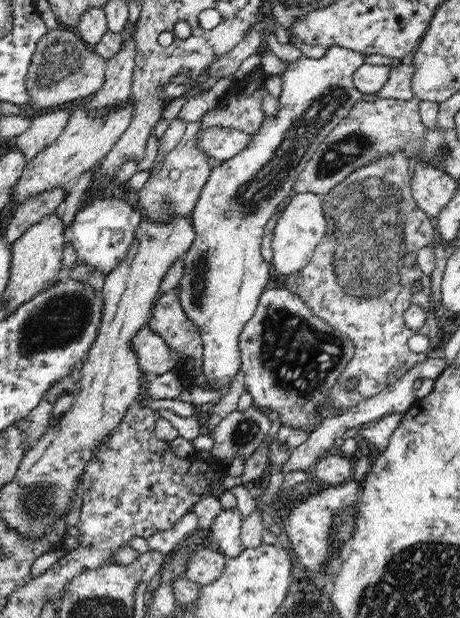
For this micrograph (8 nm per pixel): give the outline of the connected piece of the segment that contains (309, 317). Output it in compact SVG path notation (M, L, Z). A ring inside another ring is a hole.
M264 289L256 310L244 326L239 338L242 351L242 368L245 390L252 395L253 405L262 407L270 418L279 417L281 426L304 429L310 434L320 423L328 394L337 378L344 372L356 354L356 346L348 336L324 323L304 304L304 301L287 289Z

